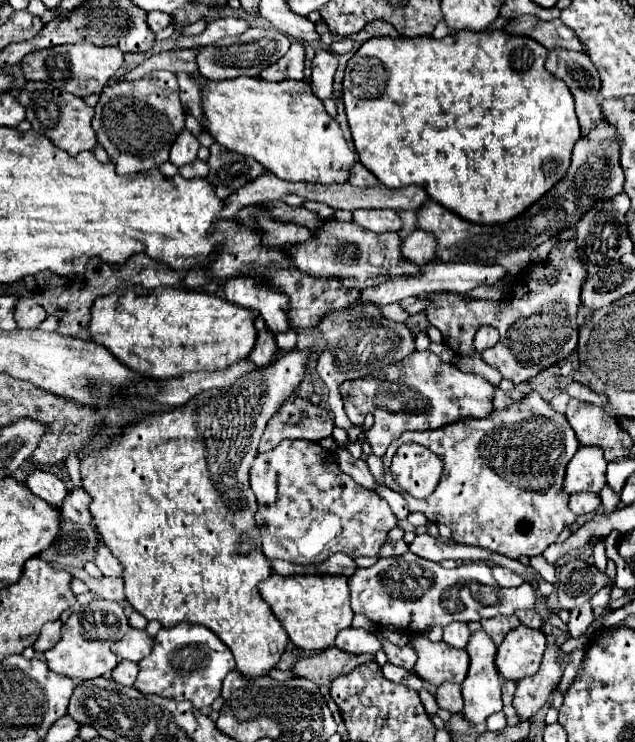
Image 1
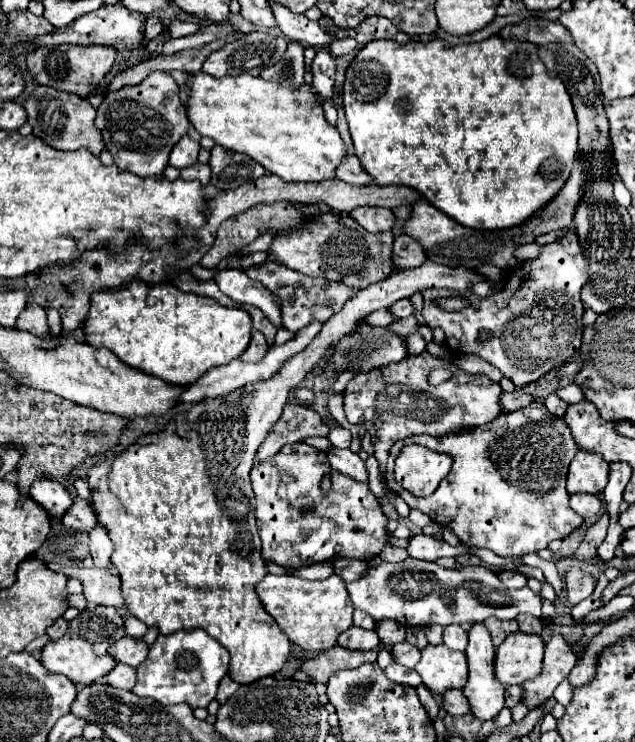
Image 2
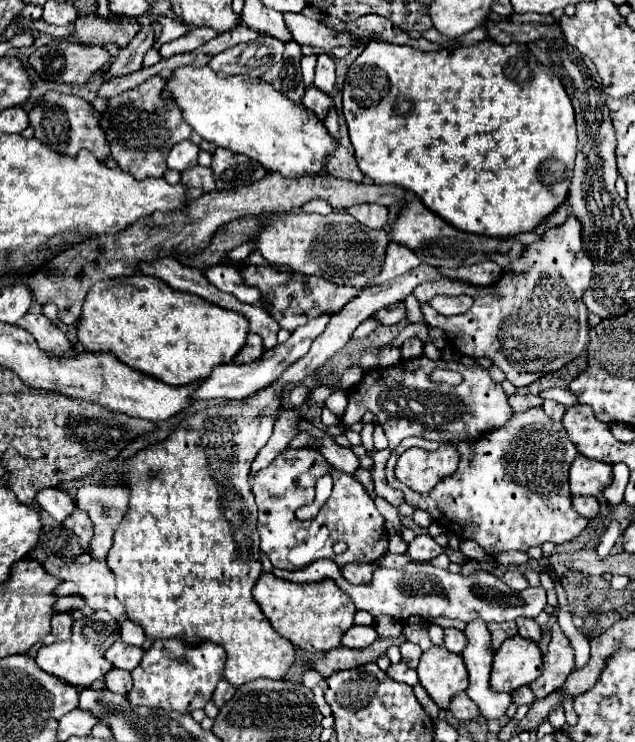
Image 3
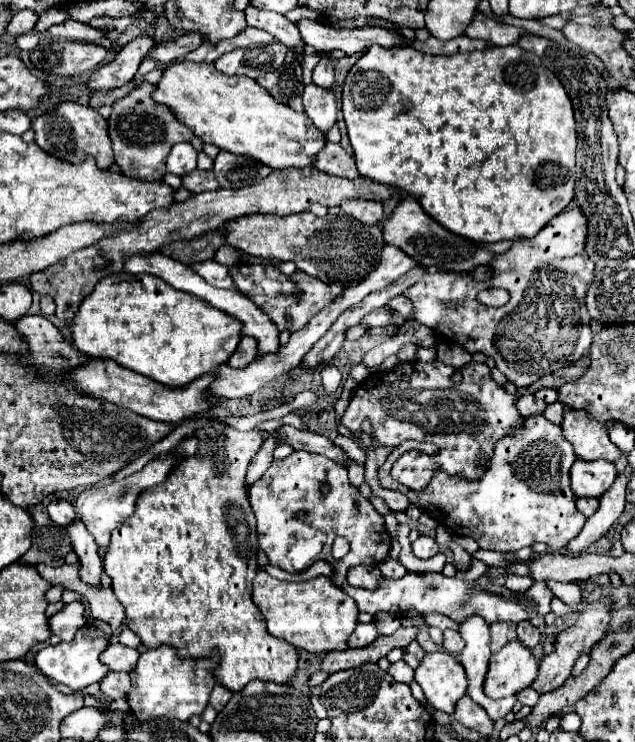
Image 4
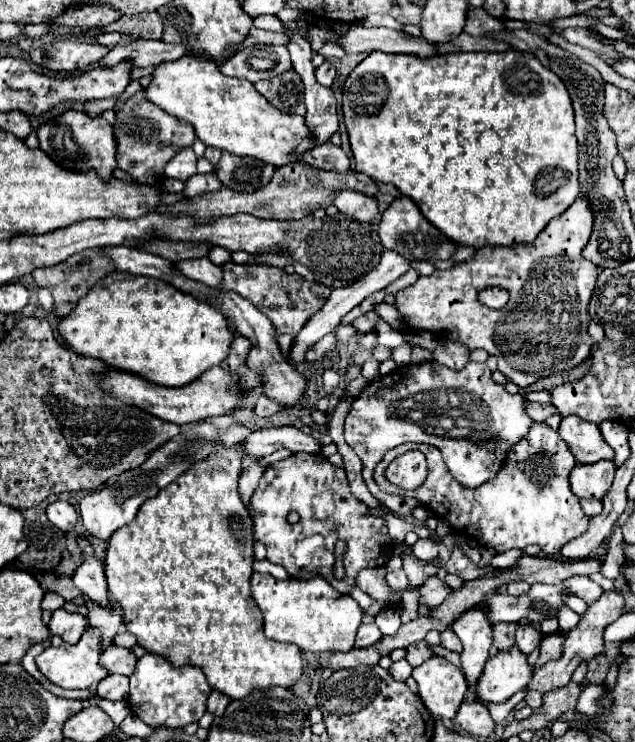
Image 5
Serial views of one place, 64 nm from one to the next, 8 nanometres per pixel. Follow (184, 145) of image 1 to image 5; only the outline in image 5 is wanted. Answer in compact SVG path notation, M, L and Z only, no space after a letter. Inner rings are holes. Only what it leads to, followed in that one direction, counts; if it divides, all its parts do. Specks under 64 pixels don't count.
M186 148L186 150L182 150L180 154L176 154L176 156L166 164L164 174L166 174L168 178L180 180L180 182L186 182L190 176L194 176L194 174L196 174L196 156L194 156L192 148Z

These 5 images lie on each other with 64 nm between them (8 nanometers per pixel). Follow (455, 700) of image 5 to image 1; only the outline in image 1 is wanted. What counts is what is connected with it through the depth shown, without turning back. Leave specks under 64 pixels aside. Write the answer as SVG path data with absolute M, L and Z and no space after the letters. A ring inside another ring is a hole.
M418 636L412 646L418 654L414 670L422 680L432 686L440 686L444 682L462 684L468 672L466 650L450 648L444 642L430 642L426 636Z

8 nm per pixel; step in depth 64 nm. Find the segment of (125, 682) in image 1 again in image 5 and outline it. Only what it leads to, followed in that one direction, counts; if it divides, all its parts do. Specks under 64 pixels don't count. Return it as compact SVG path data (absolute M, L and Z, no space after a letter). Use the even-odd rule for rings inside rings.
M106 676L98 684L96 694L106 700L126 700L128 698L128 678L126 676Z

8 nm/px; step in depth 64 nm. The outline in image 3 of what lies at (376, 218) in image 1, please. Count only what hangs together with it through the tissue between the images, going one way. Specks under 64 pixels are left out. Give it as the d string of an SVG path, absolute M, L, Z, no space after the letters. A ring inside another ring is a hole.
M354 204L346 208L346 212L352 214L360 224L376 230L384 228L388 222L388 210L382 204Z

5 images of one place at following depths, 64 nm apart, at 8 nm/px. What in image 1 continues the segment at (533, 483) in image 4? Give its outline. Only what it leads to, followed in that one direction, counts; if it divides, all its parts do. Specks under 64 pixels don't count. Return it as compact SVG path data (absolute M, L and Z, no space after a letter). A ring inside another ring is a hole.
M538 392L528 394L522 402L506 410L494 410L492 416L484 420L458 420L456 424L448 424L448 428L440 428L436 432L406 432L404 436L400 436L388 446L388 452L382 458L386 472L384 482L388 488L400 494L404 494L404 490L400 490L400 486L394 482L390 474L390 462L398 446L406 442L418 442L444 458L444 478L440 478L436 492L424 500L406 496L410 512L422 512L430 522L450 526L452 536L458 544L480 546L508 558L538 556L552 542L556 542L564 528L576 522L576 514L572 514L568 508L568 494L564 492L562 482L568 460L572 460L580 444L568 420L562 414L554 412Z

